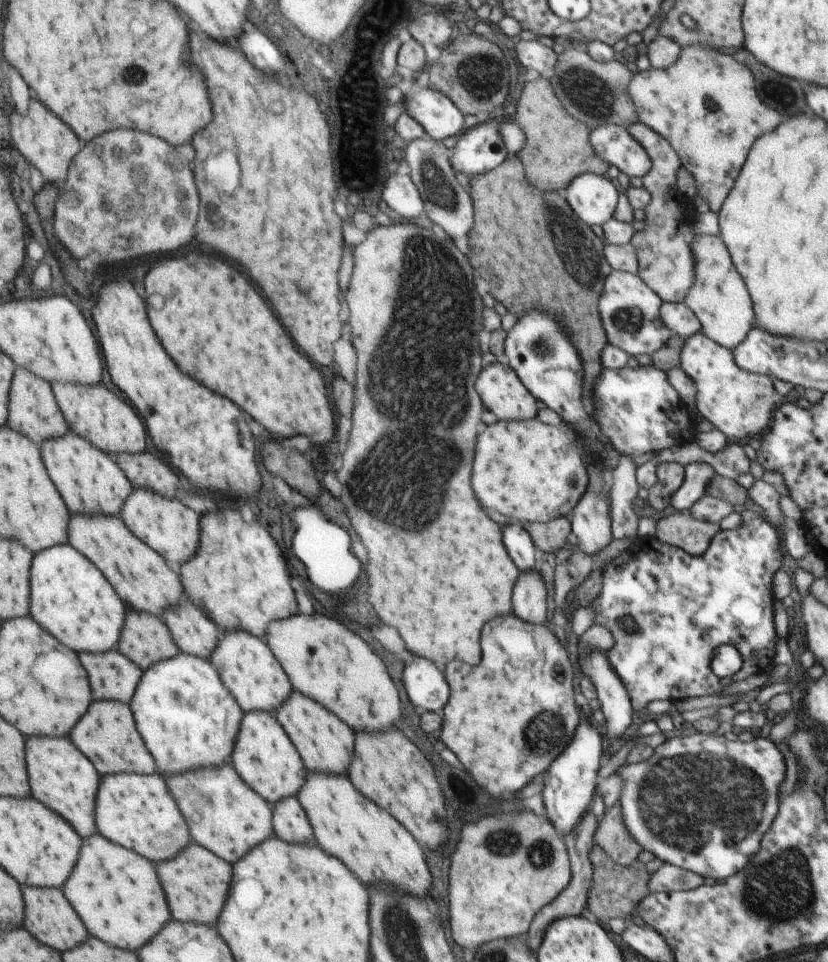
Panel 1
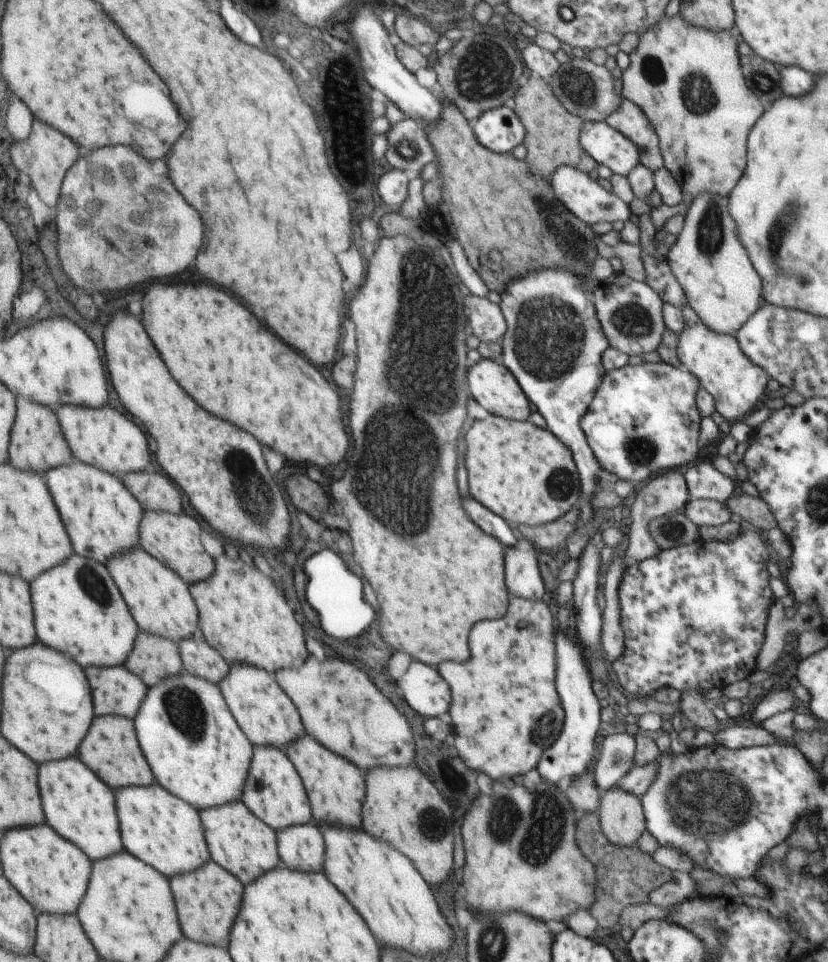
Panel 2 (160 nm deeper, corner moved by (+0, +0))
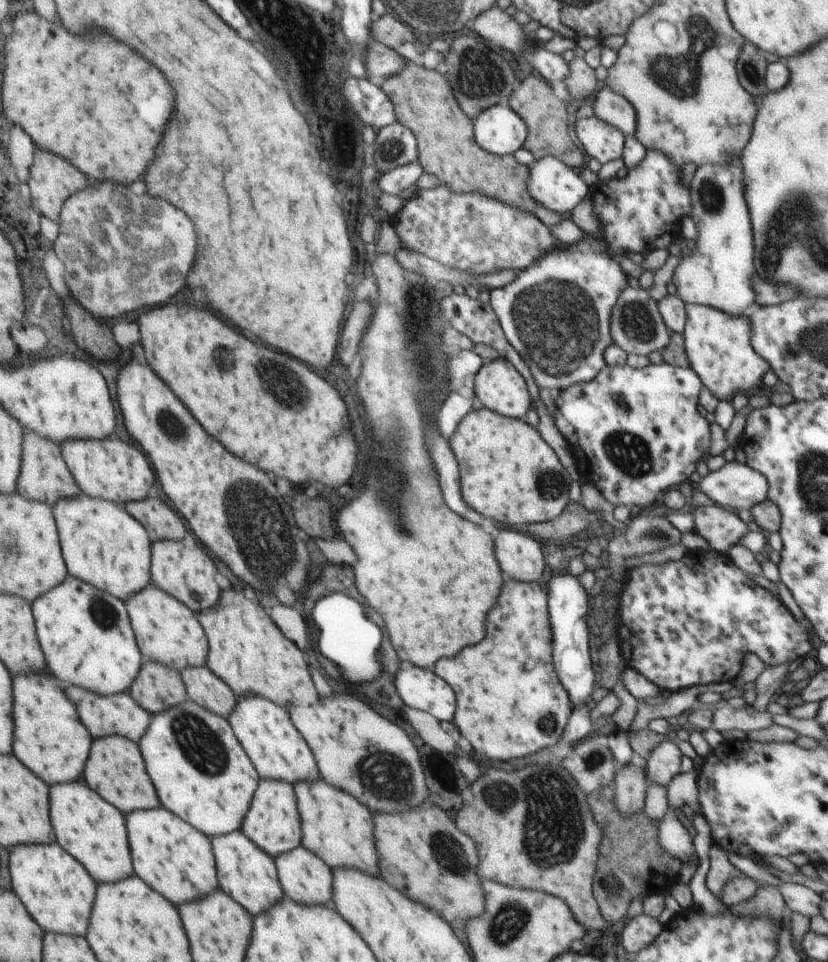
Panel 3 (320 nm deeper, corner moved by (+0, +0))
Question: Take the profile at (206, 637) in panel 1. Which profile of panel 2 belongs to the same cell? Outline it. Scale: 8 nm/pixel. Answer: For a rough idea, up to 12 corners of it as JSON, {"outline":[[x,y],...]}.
{"outline":[[202,638],[178,647],[184,672],[218,686],[229,664]]}

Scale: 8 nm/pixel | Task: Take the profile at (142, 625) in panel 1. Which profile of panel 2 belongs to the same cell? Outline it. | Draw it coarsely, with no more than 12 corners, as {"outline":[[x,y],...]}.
{"outline":[[139,631],[124,666],[156,687],[184,671],[179,647]]}

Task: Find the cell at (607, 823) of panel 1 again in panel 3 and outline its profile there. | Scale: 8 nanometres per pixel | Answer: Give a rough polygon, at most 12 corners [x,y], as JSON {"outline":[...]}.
{"outline":[[645,766],[617,769],[614,802],[624,818],[644,808]]}

